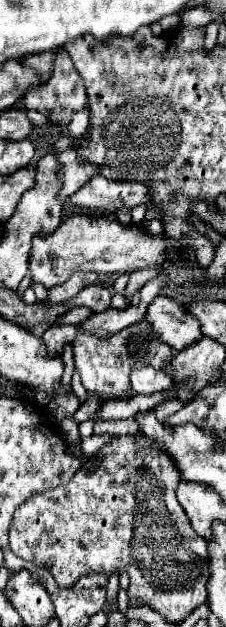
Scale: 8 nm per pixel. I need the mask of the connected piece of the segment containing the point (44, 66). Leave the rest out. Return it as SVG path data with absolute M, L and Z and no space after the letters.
M51 50L51 52L43 52L43 54L39 54L39 56L25 56L21 62L23 62L25 66L35 68L35 70L39 72L41 80L43 80L43 82L47 82L47 80L51 78L51 72L53 72L55 52Z

